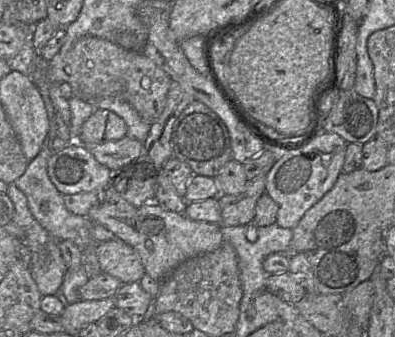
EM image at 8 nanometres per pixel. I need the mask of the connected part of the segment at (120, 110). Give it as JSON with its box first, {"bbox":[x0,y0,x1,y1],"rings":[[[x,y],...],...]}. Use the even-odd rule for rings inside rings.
{"bbox":[90,98,150,143],"rings":[[[102,98],[99,101],[90,102],[96,108],[108,109],[120,116],[126,123],[130,137],[142,143],[148,137],[150,124],[146,123],[138,112],[126,101],[117,98]]]}

